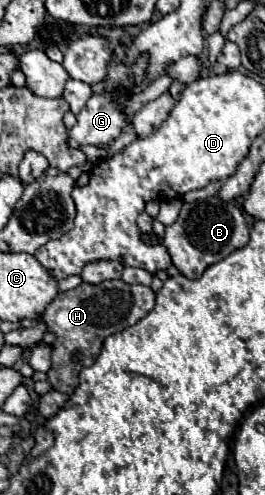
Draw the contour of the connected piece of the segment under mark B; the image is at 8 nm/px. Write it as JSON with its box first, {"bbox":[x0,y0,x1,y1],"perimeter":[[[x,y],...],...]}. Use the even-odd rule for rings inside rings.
{"bbox":[163,196,249,280],"perimeter":[[[213,196],[193,204],[183,204],[177,222],[165,228],[163,242],[179,272],[189,280],[197,280],[205,268],[243,248],[249,242],[249,228],[243,212],[235,206],[235,202],[225,202],[219,196]]]}

